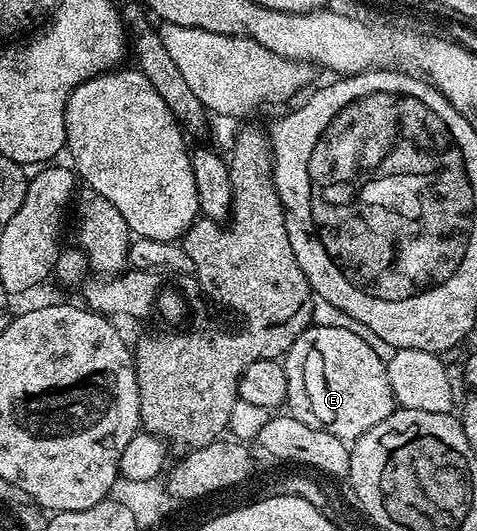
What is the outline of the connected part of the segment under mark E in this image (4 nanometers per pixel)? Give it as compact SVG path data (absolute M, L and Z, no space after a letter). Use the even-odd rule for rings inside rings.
M321 325L306 328L293 342L282 365L285 378L289 382L286 407L290 415L305 422L305 426L320 428L342 440L354 442L358 436L383 422L397 407L395 395L389 386L386 363L368 343L362 341L351 330Z

